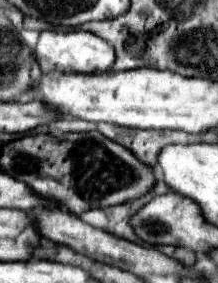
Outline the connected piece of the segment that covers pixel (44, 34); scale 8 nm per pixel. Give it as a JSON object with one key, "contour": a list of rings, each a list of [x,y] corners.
{"contour":[[[41,31],[35,45],[35,55],[43,71],[79,71],[79,73],[105,73],[115,63],[115,49],[101,37],[87,31]]]}

